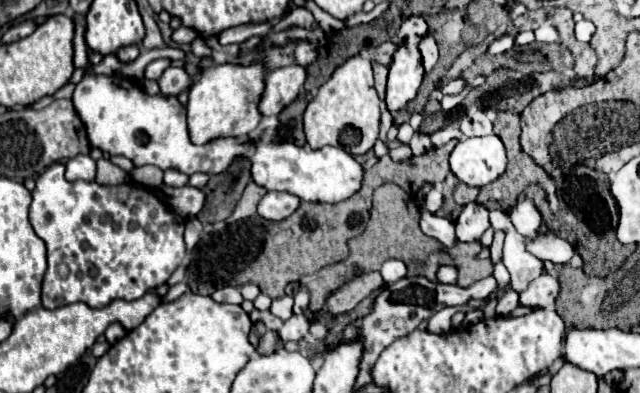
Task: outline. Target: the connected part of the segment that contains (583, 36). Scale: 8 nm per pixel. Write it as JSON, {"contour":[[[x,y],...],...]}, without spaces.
{"contour":[[[580,20],[580,22],[576,24],[576,38],[578,38],[580,42],[590,42],[594,30],[596,30],[596,26],[594,26],[590,20]]]}

